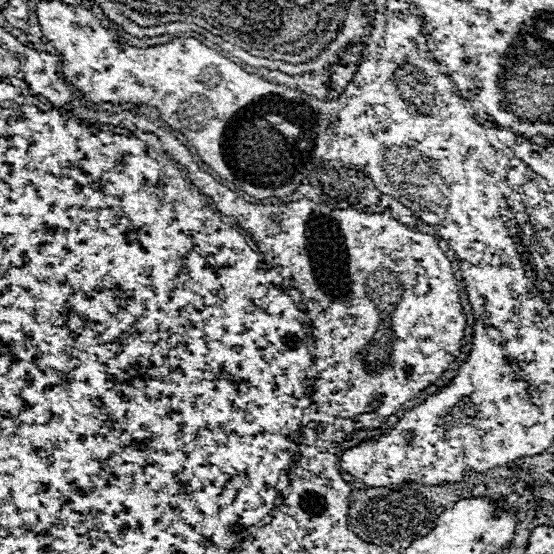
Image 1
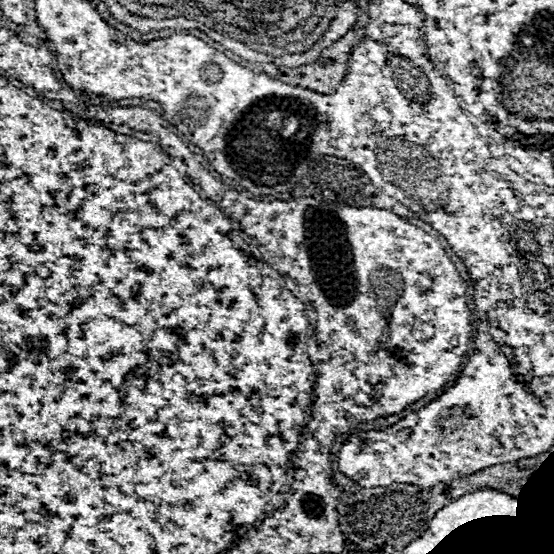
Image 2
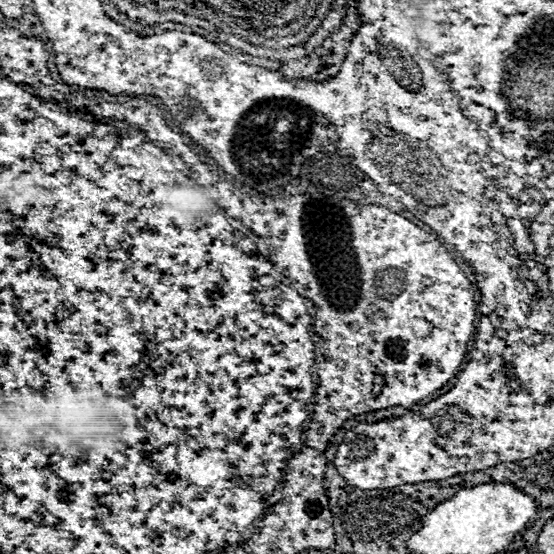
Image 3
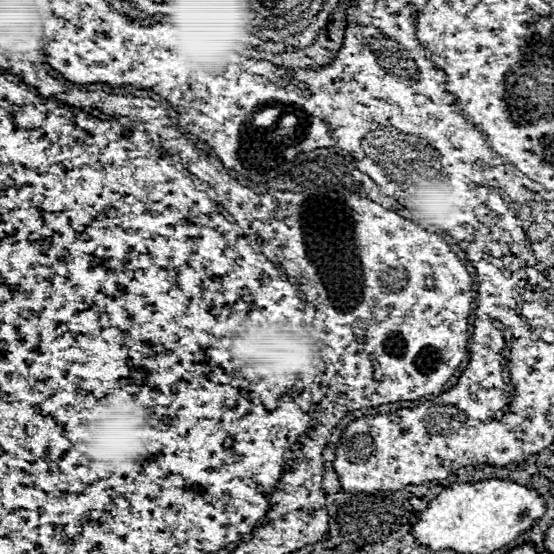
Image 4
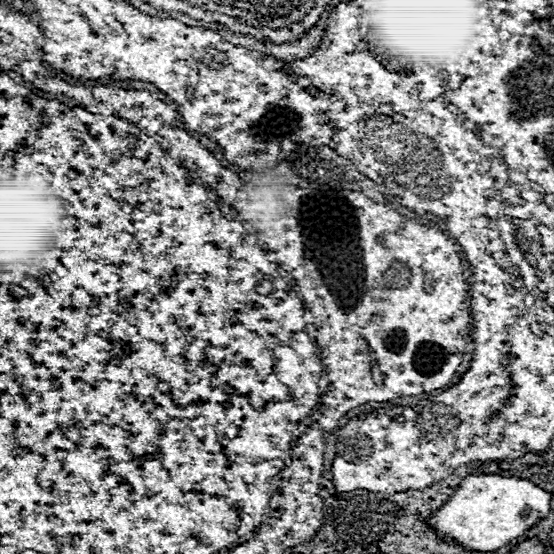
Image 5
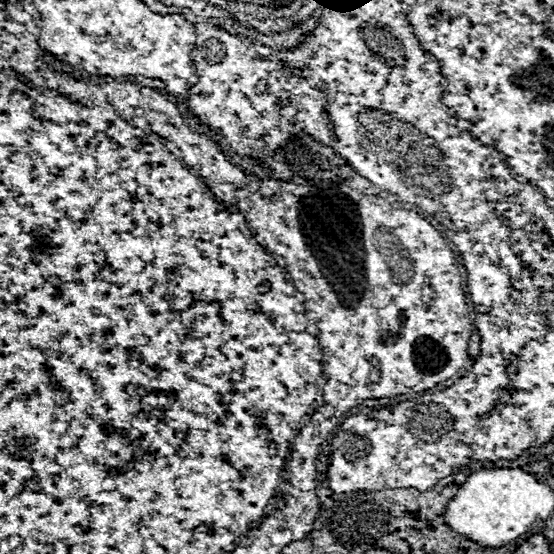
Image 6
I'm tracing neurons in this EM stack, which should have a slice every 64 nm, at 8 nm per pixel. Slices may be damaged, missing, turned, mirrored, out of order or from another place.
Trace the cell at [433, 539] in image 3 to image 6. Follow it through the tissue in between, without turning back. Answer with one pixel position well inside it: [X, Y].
[494, 507]

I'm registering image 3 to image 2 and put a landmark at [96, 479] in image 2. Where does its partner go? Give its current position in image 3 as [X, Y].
[96, 479]

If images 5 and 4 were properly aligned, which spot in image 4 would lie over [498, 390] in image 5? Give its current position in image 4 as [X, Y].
[498, 390]

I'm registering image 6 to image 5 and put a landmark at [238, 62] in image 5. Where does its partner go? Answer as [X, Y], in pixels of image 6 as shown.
[238, 62]

